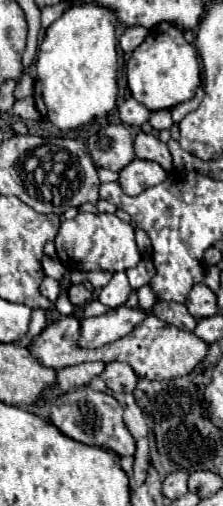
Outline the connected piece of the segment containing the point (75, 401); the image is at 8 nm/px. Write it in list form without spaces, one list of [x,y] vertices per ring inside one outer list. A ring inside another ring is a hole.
[[[91,387],[67,391],[59,397],[55,397],[53,401],[49,401],[47,421],[51,421],[51,425],[55,425],[63,435],[67,435],[79,443],[111,449],[121,457],[135,455],[135,439],[123,423],[123,407],[109,393],[93,391]]]

